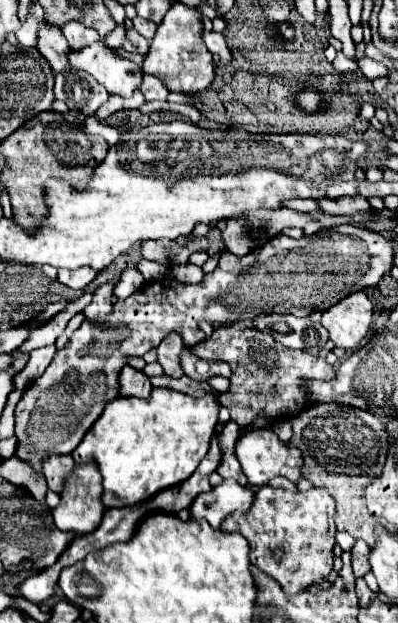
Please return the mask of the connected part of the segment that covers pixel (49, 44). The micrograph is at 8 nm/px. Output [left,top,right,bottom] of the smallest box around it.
[37,25,69,75]

